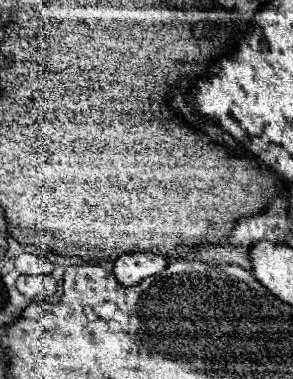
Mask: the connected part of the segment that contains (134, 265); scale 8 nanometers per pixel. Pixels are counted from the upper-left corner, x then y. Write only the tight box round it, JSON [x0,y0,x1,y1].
[113,252,168,285]

